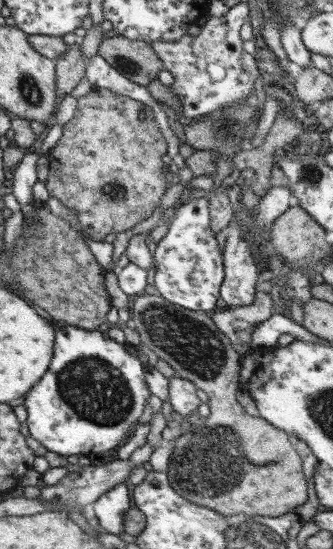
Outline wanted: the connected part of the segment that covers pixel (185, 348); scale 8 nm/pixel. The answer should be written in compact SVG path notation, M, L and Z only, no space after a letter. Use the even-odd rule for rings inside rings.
M148 294L131 298L129 311L129 324L137 330L141 344L146 346L156 359L166 361L176 376L190 381L196 389L204 391L209 399L209 415L202 417L198 425L190 427L172 441L173 448L164 473L169 487L173 487L180 497L226 517L234 513L244 513L245 517L280 517L304 503L308 497L306 481L302 475L300 457L291 445L293 440L287 433L272 427L260 416L246 414L234 398L242 356L234 351L230 340L215 326L210 314L187 310L162 299L159 295Z

